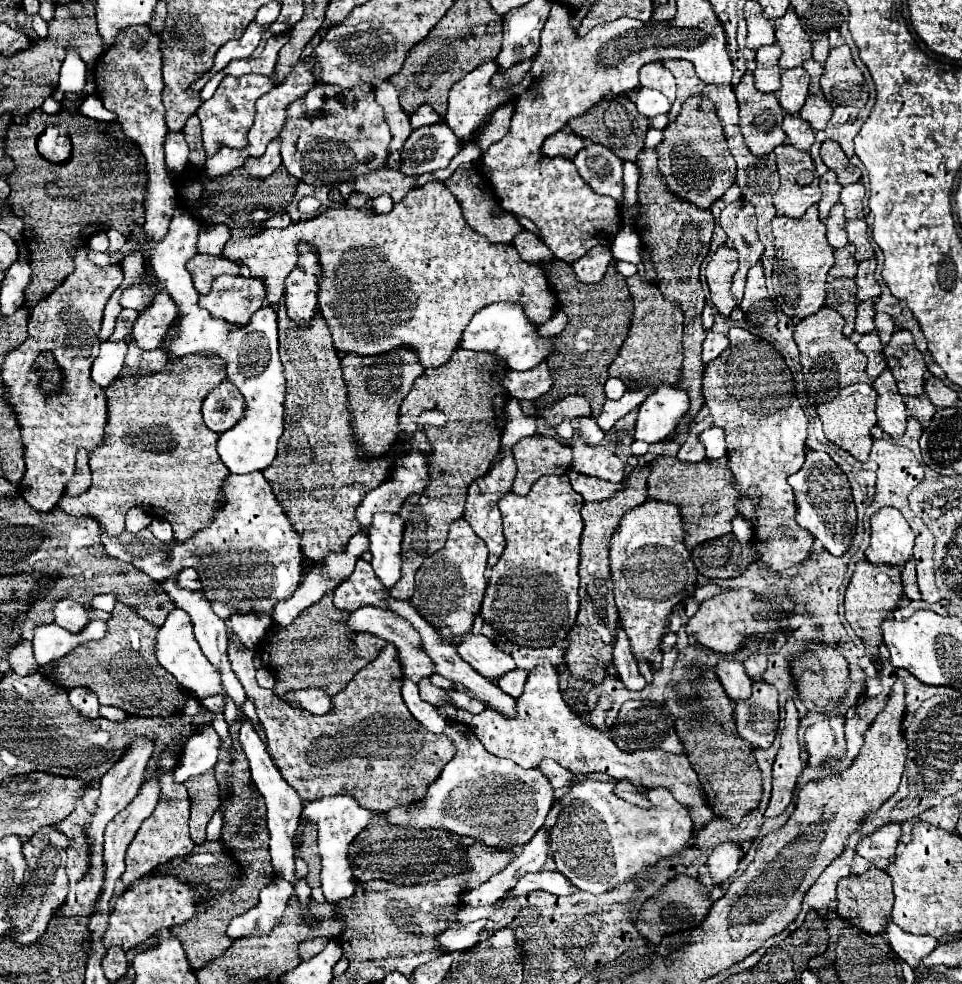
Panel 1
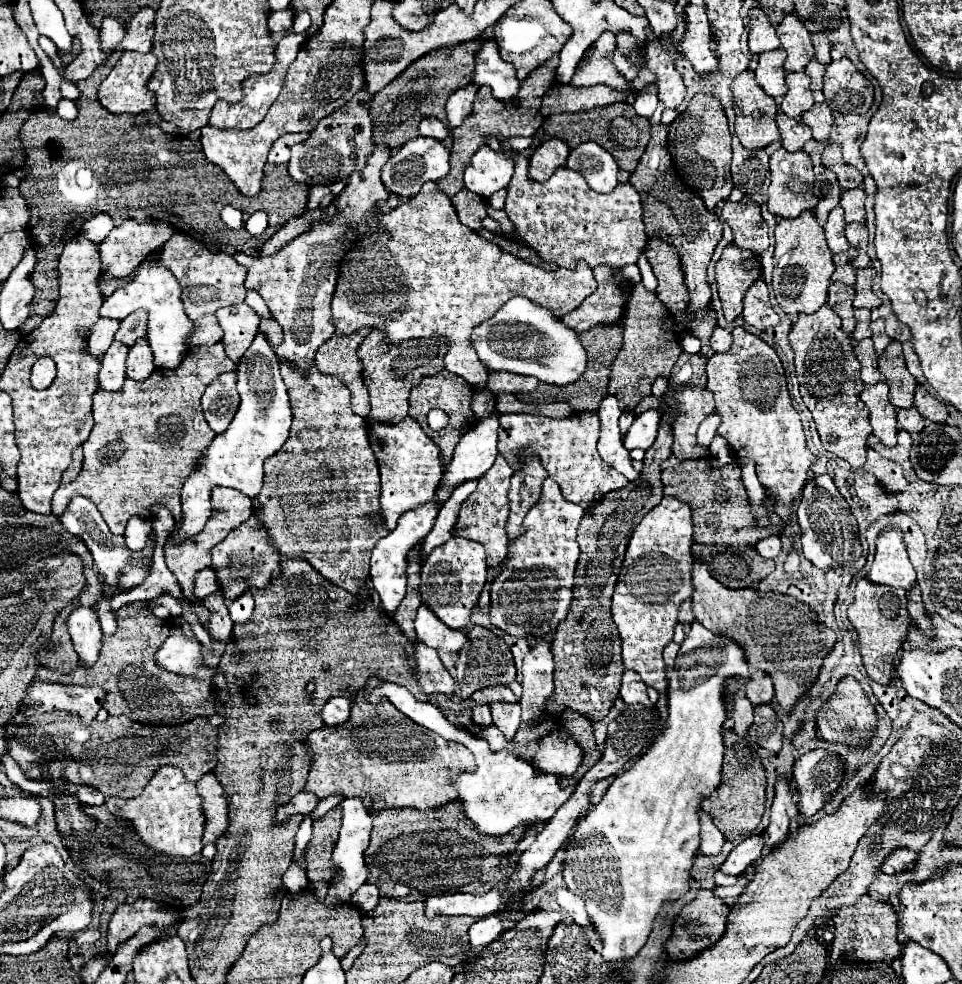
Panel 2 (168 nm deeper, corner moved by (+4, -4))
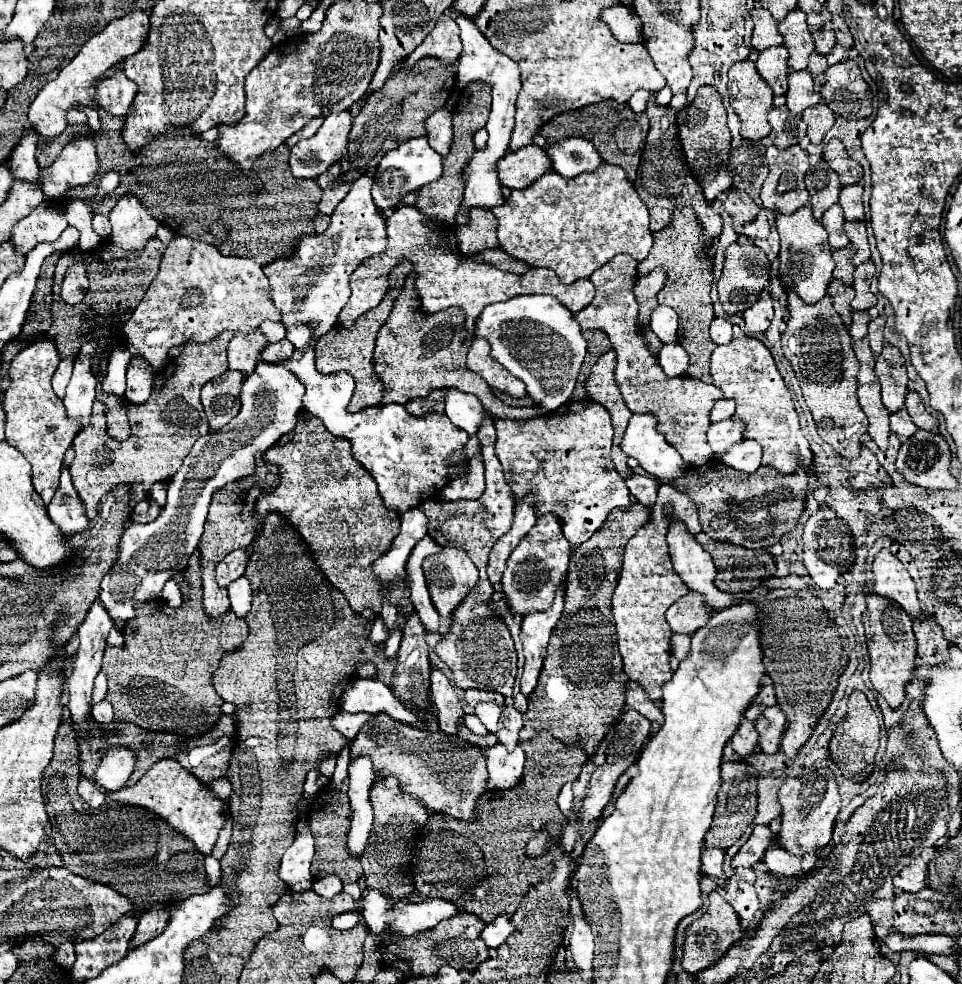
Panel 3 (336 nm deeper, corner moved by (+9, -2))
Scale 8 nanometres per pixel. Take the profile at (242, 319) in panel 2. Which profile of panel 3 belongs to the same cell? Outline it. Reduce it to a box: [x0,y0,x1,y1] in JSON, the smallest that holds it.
[228,330,268,374]

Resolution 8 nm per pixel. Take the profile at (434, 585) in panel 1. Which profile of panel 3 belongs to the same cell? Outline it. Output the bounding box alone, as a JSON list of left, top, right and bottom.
[424,546,478,616]

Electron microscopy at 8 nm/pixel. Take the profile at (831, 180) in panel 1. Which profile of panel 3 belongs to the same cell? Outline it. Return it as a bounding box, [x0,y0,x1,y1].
[804,162,842,220]

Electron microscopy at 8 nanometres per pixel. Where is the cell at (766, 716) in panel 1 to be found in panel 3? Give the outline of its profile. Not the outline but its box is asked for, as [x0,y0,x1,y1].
[756,706,788,754]

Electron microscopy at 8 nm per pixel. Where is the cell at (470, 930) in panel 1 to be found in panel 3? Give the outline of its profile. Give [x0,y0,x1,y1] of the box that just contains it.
[482,914,514,948]

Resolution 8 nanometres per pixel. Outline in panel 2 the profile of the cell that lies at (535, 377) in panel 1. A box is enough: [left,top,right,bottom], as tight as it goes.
[487,372,539,394]

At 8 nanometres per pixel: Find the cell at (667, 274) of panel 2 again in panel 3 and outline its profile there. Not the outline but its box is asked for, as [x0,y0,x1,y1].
[638,208,716,382]

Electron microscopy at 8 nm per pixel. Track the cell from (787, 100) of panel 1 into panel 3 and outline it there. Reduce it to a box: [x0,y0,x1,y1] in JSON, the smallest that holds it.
[786,72,820,114]

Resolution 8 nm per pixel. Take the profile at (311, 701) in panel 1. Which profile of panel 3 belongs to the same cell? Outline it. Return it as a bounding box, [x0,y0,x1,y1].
[332,710,368,742]

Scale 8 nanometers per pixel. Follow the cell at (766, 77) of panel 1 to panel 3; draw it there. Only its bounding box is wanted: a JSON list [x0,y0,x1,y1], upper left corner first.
[758,46,788,94]

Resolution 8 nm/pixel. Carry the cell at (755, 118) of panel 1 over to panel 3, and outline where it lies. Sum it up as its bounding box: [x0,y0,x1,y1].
[728,60,772,140]

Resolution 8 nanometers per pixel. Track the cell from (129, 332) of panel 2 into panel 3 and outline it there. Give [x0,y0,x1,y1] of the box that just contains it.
[124,236,280,370]

